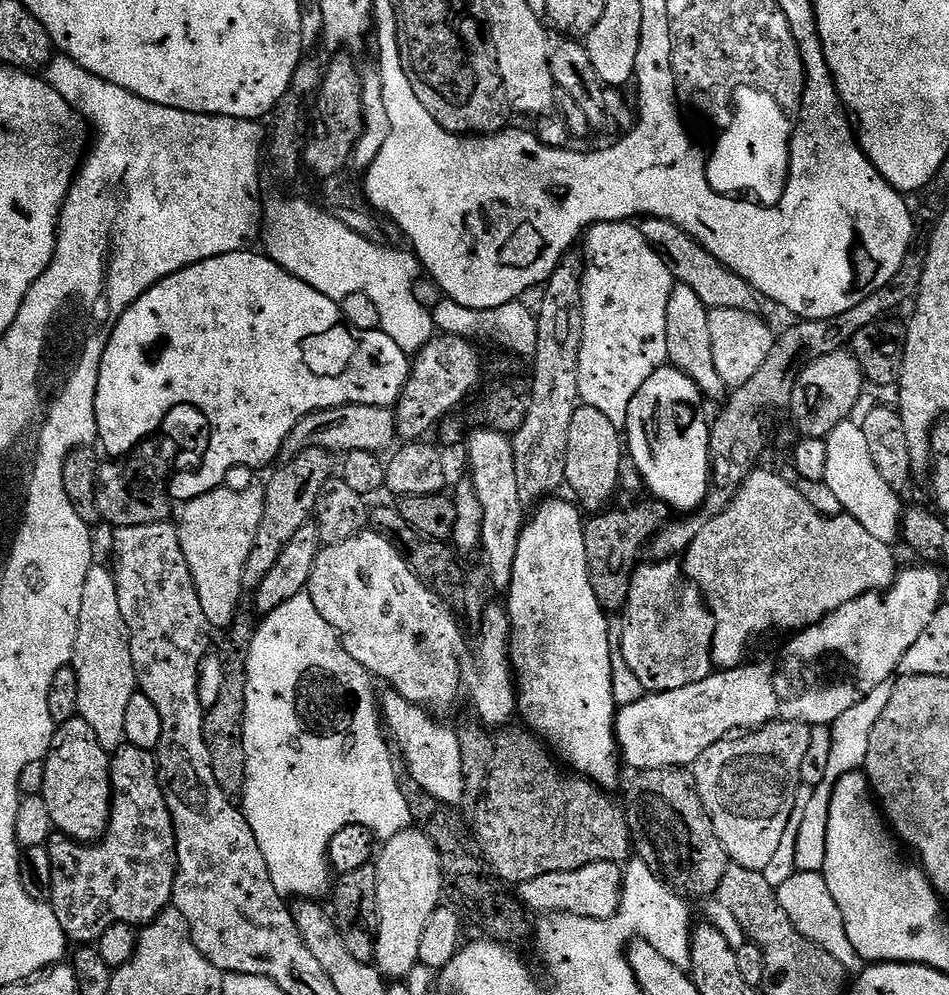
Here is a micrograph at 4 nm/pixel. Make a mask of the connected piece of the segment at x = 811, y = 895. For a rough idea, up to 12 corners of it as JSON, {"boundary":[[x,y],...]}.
{"boundary":[[793,871],[776,888],[786,918],[859,974],[842,910],[818,872]]}

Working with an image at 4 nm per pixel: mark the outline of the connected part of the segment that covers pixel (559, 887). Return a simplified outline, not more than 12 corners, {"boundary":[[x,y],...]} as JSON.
{"boundary":[[594,862],[519,885],[525,909],[608,920],[620,910],[620,864]]}

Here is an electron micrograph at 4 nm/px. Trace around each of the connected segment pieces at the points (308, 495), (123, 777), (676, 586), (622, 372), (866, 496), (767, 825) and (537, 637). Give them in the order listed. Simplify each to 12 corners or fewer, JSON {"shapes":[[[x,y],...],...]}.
{"shapes":[[[302,450],[264,484],[244,571],[254,590],[309,523],[333,453]],[[111,753],[103,840],[53,834],[50,903],[76,946],[172,904],[155,755]],[[675,559],[636,569],[619,650],[645,693],[712,675],[716,623]],[[635,223],[583,237],[578,390],[621,430],[668,364],[674,277]],[[849,418],[824,440],[824,484],[878,542],[900,536],[863,427]],[[777,719],[690,768],[729,861],[768,870],[813,729]],[[545,499],[506,593],[518,716],[620,780],[609,617],[581,509]]]}

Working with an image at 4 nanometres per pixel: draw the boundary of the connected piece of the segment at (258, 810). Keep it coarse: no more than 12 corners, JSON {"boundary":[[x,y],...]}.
{"boundary":[[307,594],[248,651],[242,811],[285,898],[413,827],[373,677]]}

